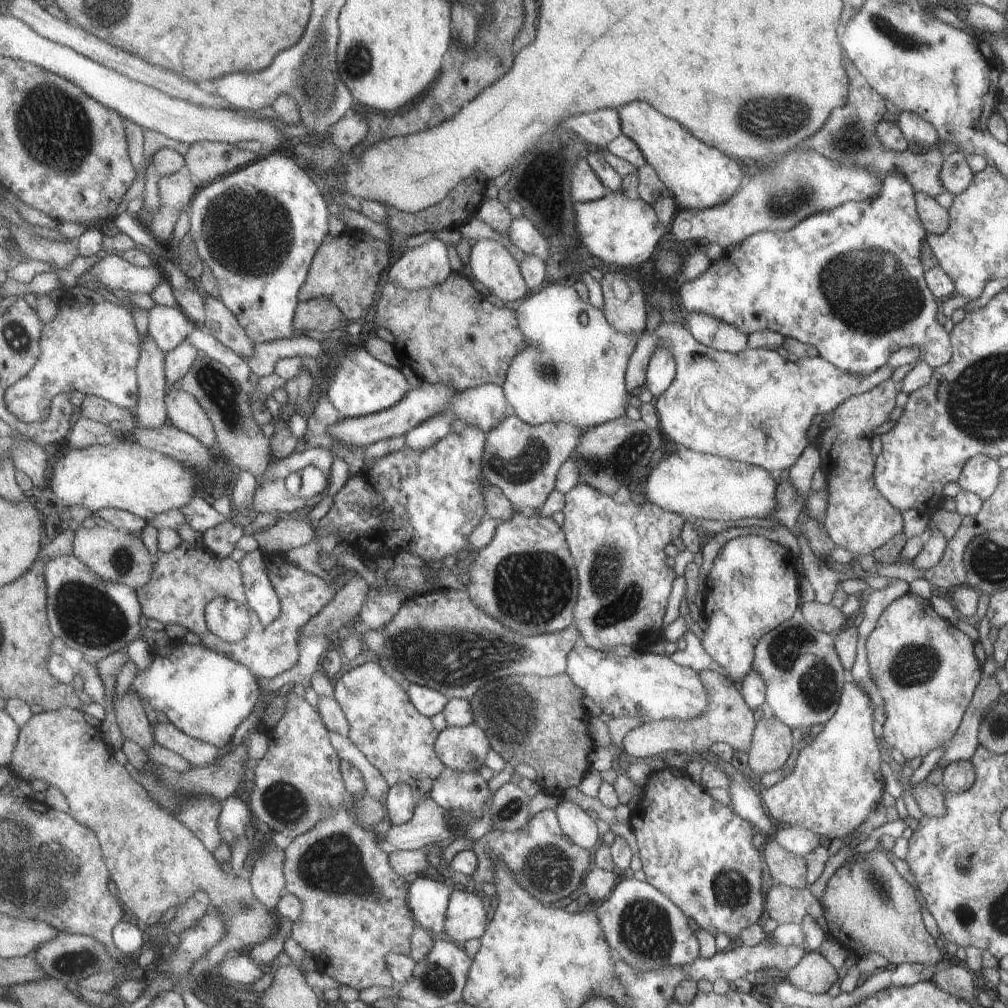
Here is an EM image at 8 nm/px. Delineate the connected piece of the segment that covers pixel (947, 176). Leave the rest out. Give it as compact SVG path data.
M953 152L947 156L947 160L943 160L939 178L945 192L951 192L957 196L957 194L963 194L963 190L971 186L975 172L971 170L971 166L967 164L967 158L961 152Z

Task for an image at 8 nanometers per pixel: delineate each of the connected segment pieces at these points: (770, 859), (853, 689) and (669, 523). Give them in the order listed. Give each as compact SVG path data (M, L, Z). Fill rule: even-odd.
M775 840L763 844L763 856L773 878L773 884L805 888L807 886L807 860L795 854L789 854Z
M847 680L843 688L843 698L839 702L839 710L835 716L823 724L825 728L801 748L797 754L797 762L791 774L787 774L781 782L769 788L759 790L761 804L765 812L771 816L777 824L787 824L789 828L803 828L813 830L815 834L825 838L843 838L851 834L865 818L867 814L877 806L877 800L883 792L883 776L879 770L879 746L875 740L875 706L871 702L871 696L859 682Z
M579 484L567 494L567 506L563 510L565 524L563 530L567 532L571 552L575 554L575 562L579 566L579 580L581 580L581 592L579 602L575 610L577 626L583 634L583 640L595 650L601 652L613 652L615 646L627 644L627 642L639 642L645 634L645 638L657 638L661 636L663 618L669 612L671 594L677 582L675 568L667 564L667 552L665 548L683 534L687 520L681 514L673 514L663 510L661 506L655 506L645 500L645 504L637 504L633 500L623 500L623 494L609 496L601 492L599 488L591 484Z

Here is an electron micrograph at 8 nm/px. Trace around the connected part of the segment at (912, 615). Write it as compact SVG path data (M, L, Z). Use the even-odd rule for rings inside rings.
M903 594L893 600L877 620L875 630L867 638L867 660L869 672L875 680L883 700L885 700L885 724L883 736L885 748L897 748L905 760L915 756L925 758L929 750L947 746L957 734L957 726L963 712L969 710L969 704L975 694L975 684L979 684L979 664L973 656L973 642L963 634L955 624L943 620L935 614L929 600L915 594Z

